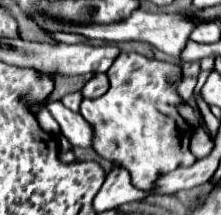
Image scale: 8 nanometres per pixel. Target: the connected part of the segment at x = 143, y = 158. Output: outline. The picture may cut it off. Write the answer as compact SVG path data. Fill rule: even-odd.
M121 53L119 59L109 69L109 91L93 101L83 101L79 113L93 129L93 149L103 159L111 163L121 163L131 173L131 183L139 189L151 189L159 175L175 171L177 167L193 165L195 157L189 151L191 129L185 119L177 113L177 105L181 103L173 85L169 85L169 77L181 77L181 67L171 65L157 59L147 59L137 53Z

